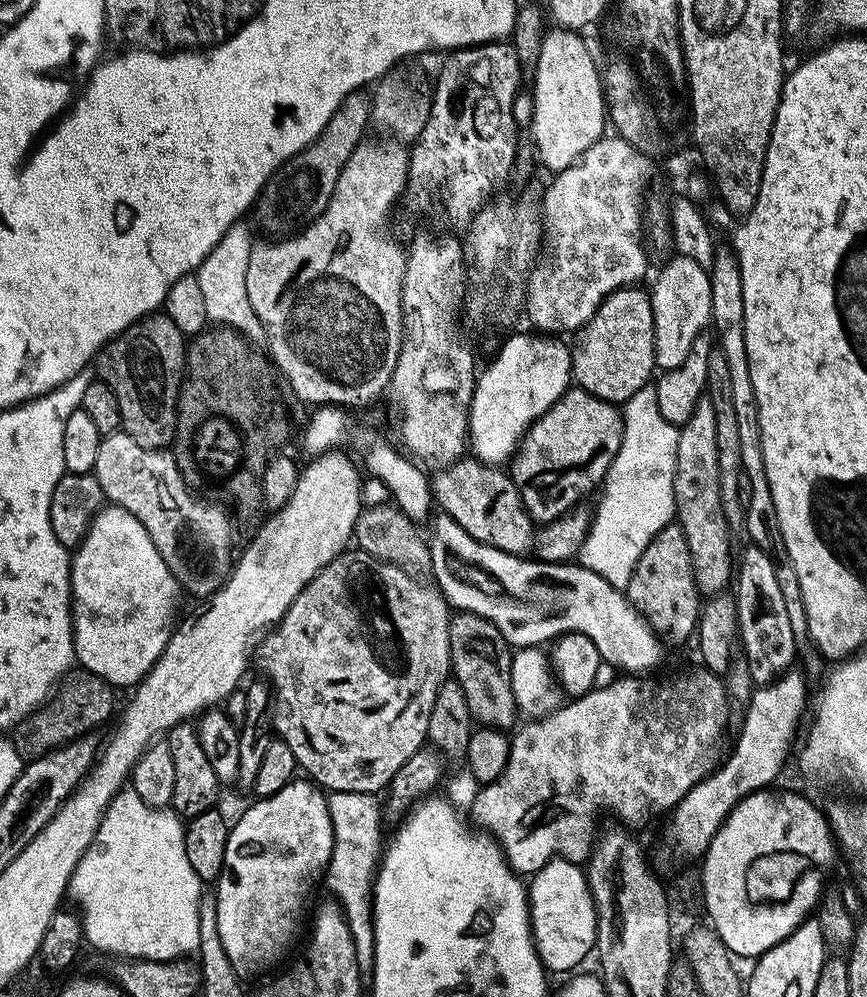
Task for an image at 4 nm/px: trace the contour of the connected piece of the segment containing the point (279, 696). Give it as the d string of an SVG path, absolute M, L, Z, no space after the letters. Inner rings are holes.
M348 554L341 555L339 558L330 561L323 570L318 573L313 580L302 589L298 594L298 598L294 598L294 602L286 610L286 614L281 618L280 623L275 625L274 630L269 631L257 643L254 649L254 664L265 672L267 683L272 689L274 697L274 711L272 712L272 727L275 735L279 739L286 742L286 746L290 746L290 751L299 757L302 752L300 744L308 743L312 747L312 760L316 764L312 764L308 768L307 775L321 789L327 790L329 793L336 791L344 791L346 788L374 788L378 794L383 793L391 784L392 780L398 774L400 767L408 761L411 756L418 751L419 748L425 747L428 739L428 727L430 726L430 710L434 710L434 698L438 698L438 690L444 685L444 681L449 679L450 669L452 666L452 655L450 654L450 634L448 633L448 618L450 615L450 607L448 602L444 600L443 594L438 587L431 583L423 584L423 579L417 578L413 573L404 572L401 568L396 568L392 564L377 562L363 554L357 555L357 560L351 560ZM358 626L362 628L372 628L372 638L374 638L374 646L372 646L372 656L366 648L366 644L360 638ZM350 648L358 648L358 650L366 650L366 662L358 664L354 668L346 668L348 666L348 658L350 652L344 650Z

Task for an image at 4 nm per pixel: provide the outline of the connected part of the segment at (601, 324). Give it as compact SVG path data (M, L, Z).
M628 285L612 292L603 300L595 314L573 337L569 358L575 385L594 397L617 406L623 405L638 390L647 387L656 365L656 339L651 295L643 287Z

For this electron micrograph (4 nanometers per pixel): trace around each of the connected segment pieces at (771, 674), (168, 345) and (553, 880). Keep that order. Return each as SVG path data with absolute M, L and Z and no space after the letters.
M748 546L744 553L739 553L738 563L734 568L734 599L736 602L736 624L740 628L738 635L739 643L742 645L742 656L749 662L749 670L753 681L757 685L771 684L779 679L788 668L793 667L798 651L793 631L790 630L789 614L786 611L785 601L778 587L776 575L774 575L774 564L762 549Z
M163 314L145 316L136 321L119 336L108 341L94 357L94 372L104 381L110 390L114 390L114 398L118 398L120 411L120 426L138 446L143 448L169 447L168 443L176 436L176 416L178 416L177 399L184 383L184 366L186 363L186 337L183 332L170 322L170 318Z
M553 857L546 866L531 875L527 889L532 940L545 971L575 971L574 968L593 953L597 938L597 912L587 873L579 865Z

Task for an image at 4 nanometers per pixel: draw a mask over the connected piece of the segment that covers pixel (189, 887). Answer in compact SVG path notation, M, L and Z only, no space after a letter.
M124 804L120 808L120 820L105 822L100 825L99 835L103 838L97 839L93 847L86 849L78 862L76 872L72 875L72 881L68 883L70 896L80 903L78 915L84 921L84 939L90 945L93 944L100 952L113 952L111 955L116 958L131 958L133 960L174 960L187 957L187 952L195 953L199 946L199 922L198 908L200 895L202 893L202 882L194 869L190 867L186 859L186 846L184 845L184 824L181 817L171 810L145 810L136 806L133 810L130 805Z

